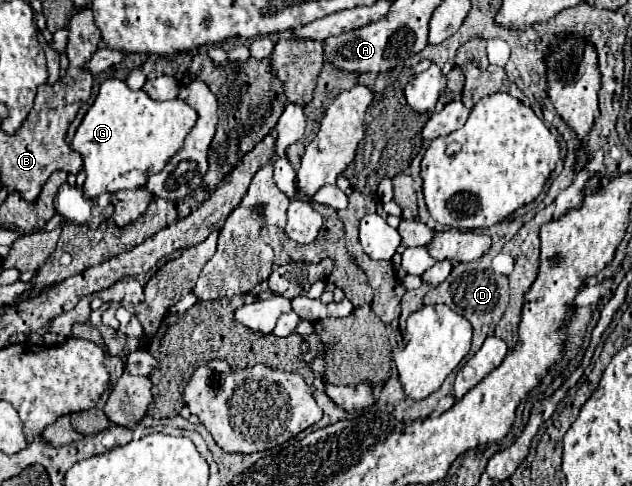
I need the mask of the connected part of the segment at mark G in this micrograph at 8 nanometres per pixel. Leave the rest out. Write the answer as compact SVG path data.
M106 79L100 85L100 91L96 95L94 105L84 115L80 127L76 129L76 135L72 139L72 149L78 151L84 157L84 171L86 171L86 183L84 183L84 195L88 199L96 199L102 193L122 191L122 189L140 189L146 185L146 175L160 171L166 165L166 159L182 147L182 139L188 135L190 127L194 127L198 115L194 115L194 109L180 99L172 101L152 101L146 91L132 91L128 85L120 79Z

